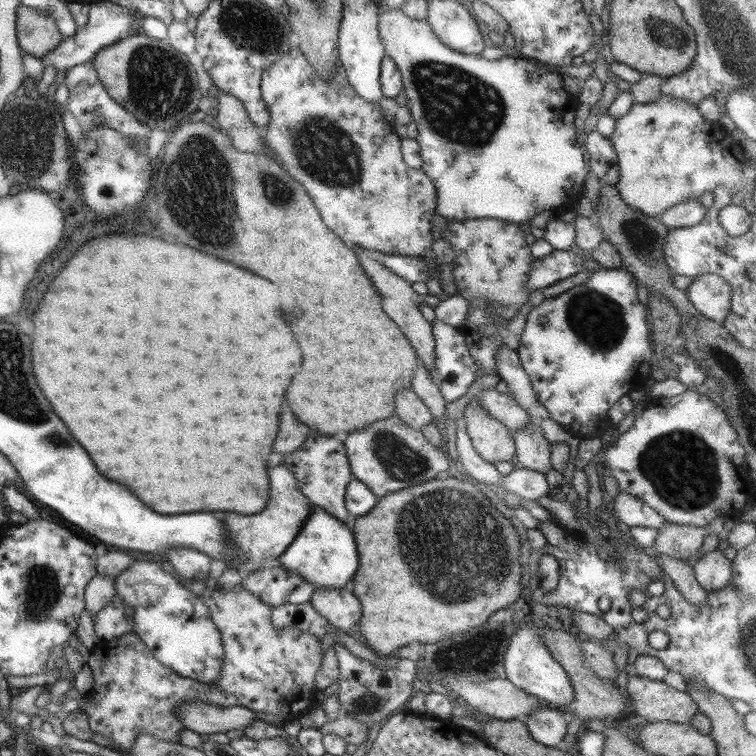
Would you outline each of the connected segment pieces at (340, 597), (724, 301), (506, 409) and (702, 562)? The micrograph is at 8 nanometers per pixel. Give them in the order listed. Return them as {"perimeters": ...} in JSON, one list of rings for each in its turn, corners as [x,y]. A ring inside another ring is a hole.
{"perimeters":[[[[317,588],[310,604],[336,629],[347,633],[356,629],[363,615],[363,609],[350,588]]],[[[704,273],[693,279],[686,293],[700,314],[723,324],[731,312],[732,289],[721,276]]],[[[483,389],[479,393],[479,399],[483,407],[493,416],[499,420],[508,430],[518,430],[523,428],[525,424],[536,423],[534,419],[512,398],[510,394],[502,394],[493,389]]],[[[717,549],[703,555],[693,568],[696,581],[707,594],[729,586],[732,579],[732,562]]]]}

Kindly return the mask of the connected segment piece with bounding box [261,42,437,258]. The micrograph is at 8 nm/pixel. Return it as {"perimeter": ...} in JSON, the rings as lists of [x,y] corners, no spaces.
{"perimeter":[[[296,42],[293,47],[285,52],[276,62],[273,62],[269,67],[266,67],[261,74],[261,96],[262,101],[266,103],[268,111],[270,111],[270,121],[265,130],[265,136],[263,137],[266,147],[272,151],[271,156],[286,169],[286,172],[303,184],[308,194],[313,198],[316,208],[319,210],[320,217],[326,226],[341,239],[345,240],[348,245],[356,244],[358,247],[368,248],[370,250],[378,250],[384,254],[395,254],[400,256],[411,257],[424,257],[429,251],[429,248],[433,245],[434,239],[431,235],[431,224],[436,217],[436,199],[437,199],[437,185],[433,180],[430,180],[426,173],[421,169],[416,170],[410,168],[406,162],[404,162],[402,156],[401,139],[396,134],[396,128],[392,123],[384,120],[384,116],[381,112],[379,102],[366,102],[362,100],[360,96],[351,87],[348,82],[345,68],[338,60],[335,69],[329,76],[330,80],[326,82],[324,77],[306,60],[304,53],[298,48]]]}

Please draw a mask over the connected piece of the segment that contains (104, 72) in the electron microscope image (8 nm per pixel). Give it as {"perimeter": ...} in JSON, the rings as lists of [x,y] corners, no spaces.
{"perimeter":[[[131,33],[130,37],[100,49],[92,64],[108,95],[151,130],[160,128],[172,133],[199,111],[203,91],[198,84],[196,68],[167,40]]]}

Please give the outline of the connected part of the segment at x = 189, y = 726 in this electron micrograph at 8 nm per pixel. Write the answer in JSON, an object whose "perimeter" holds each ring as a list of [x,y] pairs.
{"perimeter":[[[184,702],[176,710],[177,718],[186,730],[198,734],[226,733],[232,729],[242,729],[254,719],[253,711],[242,706],[220,707],[204,702]]]}

